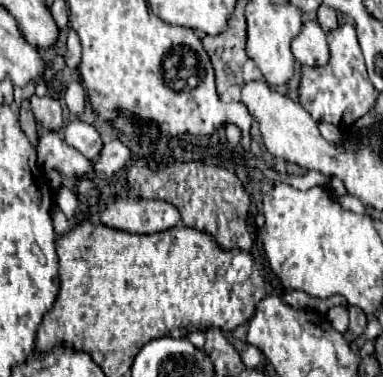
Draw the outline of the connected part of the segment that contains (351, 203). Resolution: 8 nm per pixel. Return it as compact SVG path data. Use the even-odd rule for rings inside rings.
M348 194L348 196L340 196L338 202L340 202L342 208L346 208L346 210L352 210L352 212L356 212L356 214L366 214L364 204L362 204L358 198L350 196L350 194Z

